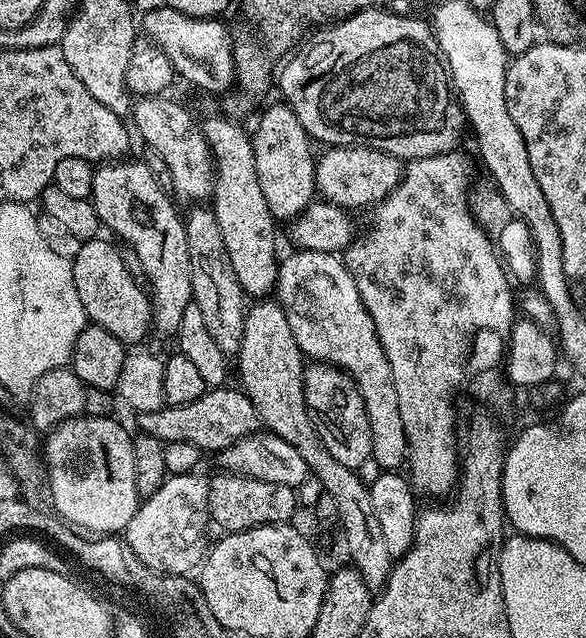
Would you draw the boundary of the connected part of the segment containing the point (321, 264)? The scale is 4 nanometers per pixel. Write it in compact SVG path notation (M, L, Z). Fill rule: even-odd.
M300 249L292 253L294 255L286 259L284 256L277 265L276 302L281 304L302 355L318 363L329 363L356 381L371 425L371 457L382 472L396 472L406 462L409 442L403 429L403 417L399 417L395 377L391 377L391 365L383 353L383 345L379 345L371 313L367 313L340 254Z

